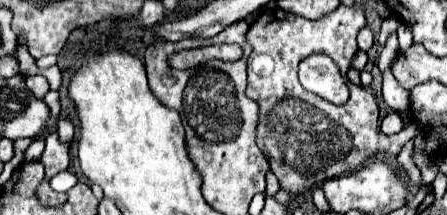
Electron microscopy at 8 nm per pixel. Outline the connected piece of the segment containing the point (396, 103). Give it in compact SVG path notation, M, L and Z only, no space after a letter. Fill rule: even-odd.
M391 64L389 68L383 72L383 100L385 104L395 110L395 112L403 112L403 110L409 110L411 106L411 98L409 98L409 92L399 88L397 80L393 78L391 74Z

